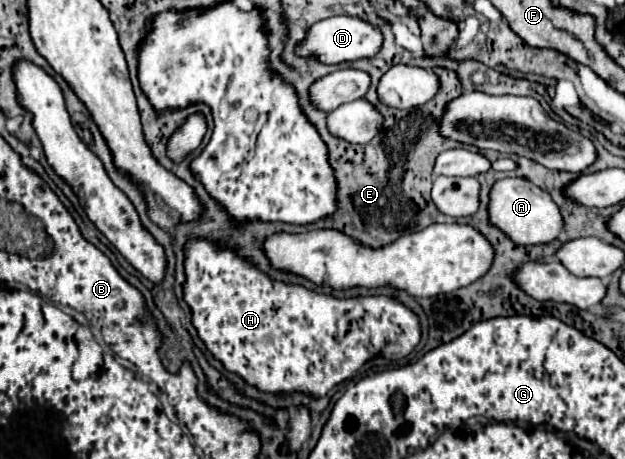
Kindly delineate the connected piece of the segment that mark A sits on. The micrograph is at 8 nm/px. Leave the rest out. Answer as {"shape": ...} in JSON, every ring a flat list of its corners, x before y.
{"shape":[[501,179,491,189,489,219,505,235,519,245,547,245,553,243,565,229,563,215,551,195,527,179]]}

